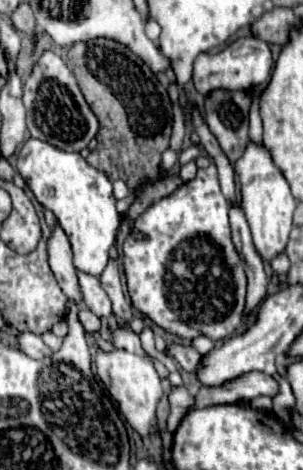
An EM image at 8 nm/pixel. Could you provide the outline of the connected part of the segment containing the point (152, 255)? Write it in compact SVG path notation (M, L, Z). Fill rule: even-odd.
M210 163L206 169L198 169L196 177L182 183L172 195L162 197L150 205L136 219L136 229L144 233L142 241L128 237L124 241L124 273L128 279L128 293L132 305L148 315L158 327L178 335L180 339L194 339L206 335L212 341L222 341L236 333L242 323L246 309L246 273L242 259L232 243L228 223L228 201L224 199L216 165Z

